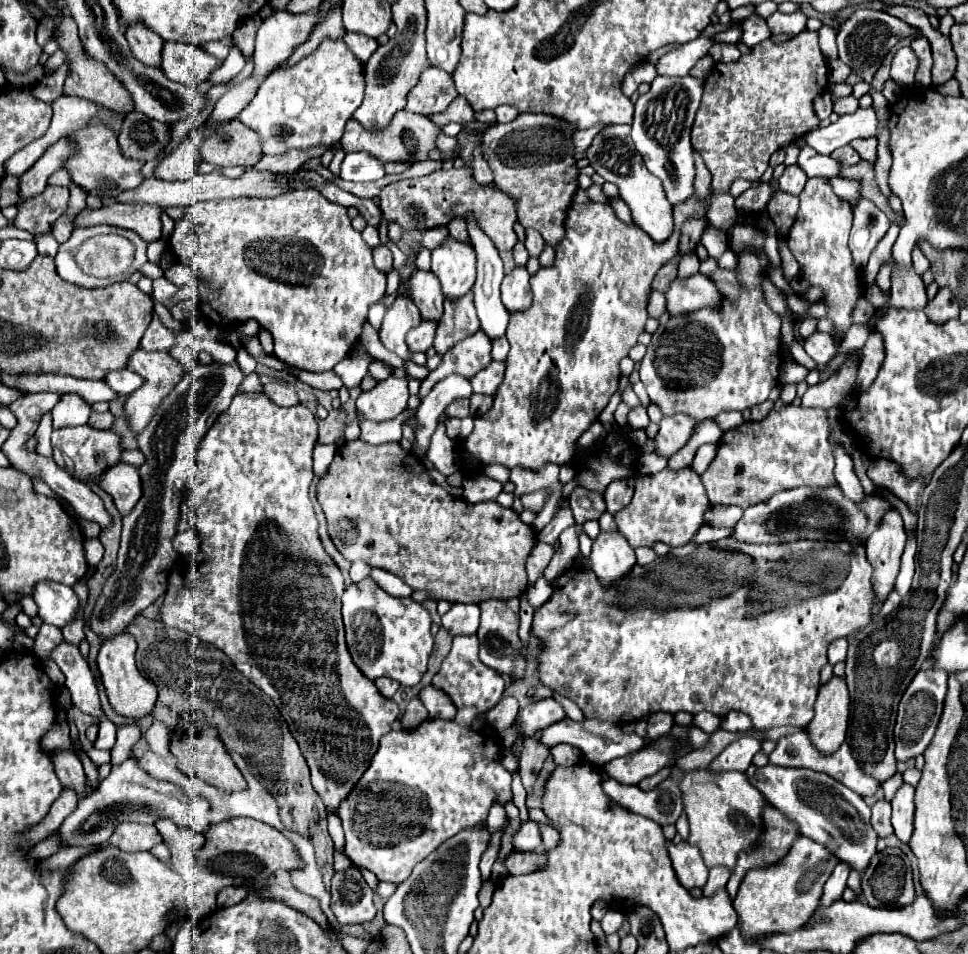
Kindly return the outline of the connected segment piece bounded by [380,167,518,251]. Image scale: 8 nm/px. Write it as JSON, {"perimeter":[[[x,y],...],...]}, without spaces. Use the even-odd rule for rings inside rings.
{"perimeter":[[[470,167],[438,169],[424,177],[402,179],[400,185],[392,183],[380,193],[380,209],[388,223],[398,223],[402,231],[426,231],[436,227],[446,227],[452,219],[466,219],[468,213],[474,215],[478,227],[492,239],[498,251],[510,251],[516,245],[516,205],[514,199],[496,189],[496,185],[480,185],[474,179]]]}

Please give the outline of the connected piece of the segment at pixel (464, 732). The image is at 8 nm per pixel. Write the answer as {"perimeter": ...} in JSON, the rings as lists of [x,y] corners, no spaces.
{"perimeter":[[[476,635],[454,637],[452,651],[442,661],[440,671],[434,675],[432,687],[444,691],[452,699],[456,705],[454,719],[426,719],[414,729],[390,731],[384,735],[370,767],[352,789],[352,795],[348,795],[348,799],[340,805],[348,857],[352,863],[372,871],[386,883],[398,885],[400,881],[408,879],[414,865],[424,861],[446,839],[454,837],[462,829],[482,825],[494,803],[506,805],[512,799],[512,775],[502,767],[502,741],[488,721],[482,719],[482,715],[502,699],[504,679],[478,659]]]}

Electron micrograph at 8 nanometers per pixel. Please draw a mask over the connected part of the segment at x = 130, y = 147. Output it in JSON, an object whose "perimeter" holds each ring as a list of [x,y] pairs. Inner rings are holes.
{"perimeter":[[[132,111],[124,117],[122,131],[118,135],[120,153],[126,159],[152,161],[156,159],[170,141],[168,125],[146,117],[144,113]]]}

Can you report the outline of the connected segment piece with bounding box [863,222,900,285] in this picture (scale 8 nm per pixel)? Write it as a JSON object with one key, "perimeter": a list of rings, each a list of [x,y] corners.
{"perimeter":[[[891,222],[886,235],[871,253],[867,266],[863,272],[863,278],[867,285],[875,283],[880,266],[888,261],[892,256],[892,247],[899,235],[900,227],[898,224]]]}

